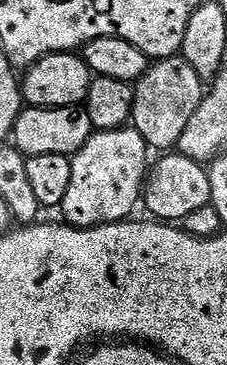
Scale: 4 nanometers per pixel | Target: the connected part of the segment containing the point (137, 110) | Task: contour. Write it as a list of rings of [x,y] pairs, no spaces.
[[[176,57],[152,62],[134,88],[131,123],[141,133],[141,137],[145,137],[148,148],[155,150],[156,147],[159,153],[178,148],[181,133],[185,133],[185,125],[189,125],[193,113],[197,113],[197,105],[201,105],[205,81],[187,61]]]

